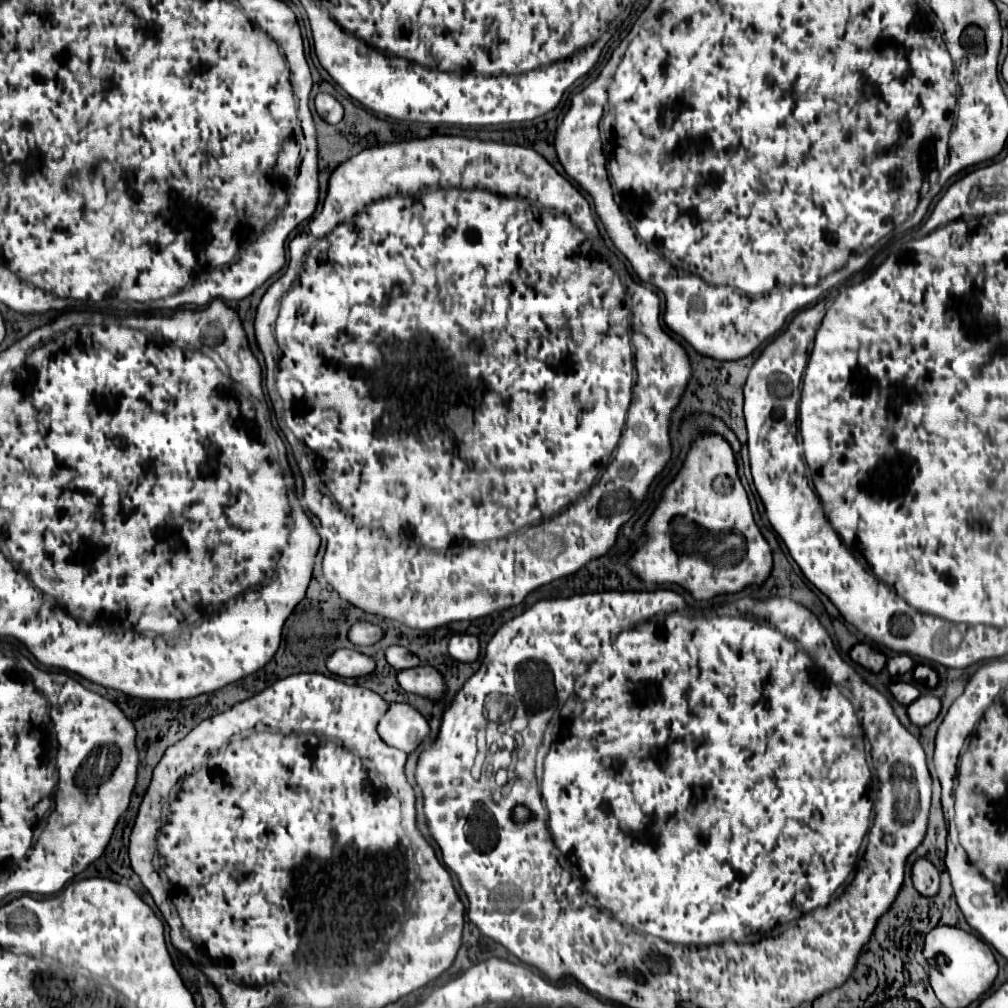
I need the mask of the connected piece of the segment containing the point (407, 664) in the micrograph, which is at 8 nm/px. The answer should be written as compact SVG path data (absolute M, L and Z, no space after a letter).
M390 646L390 648L386 650L386 660L388 660L388 664L390 664L392 668L396 668L398 672L400 672L400 670L406 670L406 668L414 668L414 666L420 664L418 656L414 656L412 652L408 652L408 650L402 648L402 646Z

